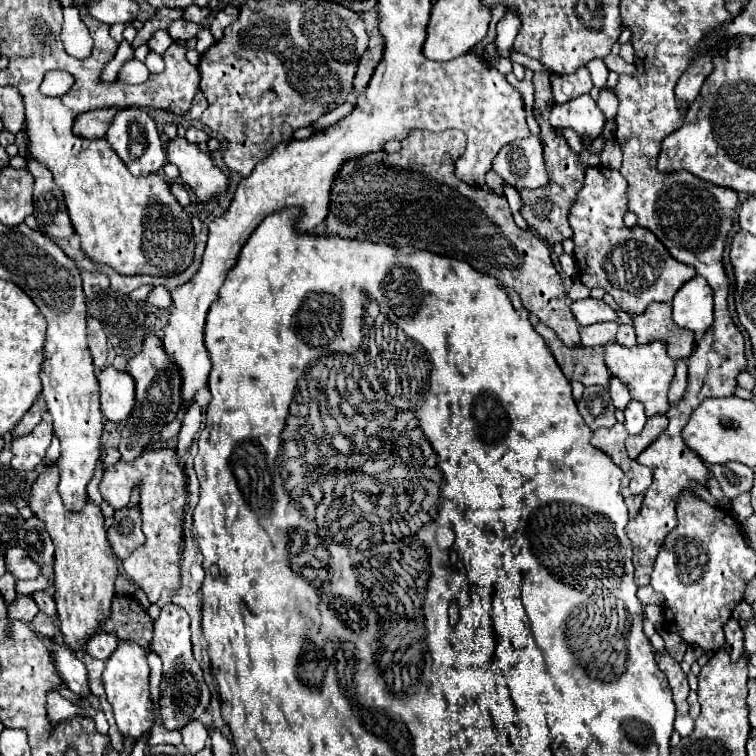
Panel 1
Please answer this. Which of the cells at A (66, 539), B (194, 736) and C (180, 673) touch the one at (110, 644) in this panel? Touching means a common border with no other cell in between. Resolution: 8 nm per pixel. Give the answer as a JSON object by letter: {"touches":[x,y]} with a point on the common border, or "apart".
{"A":{"touches":[89,639]},"B":"apart","C":"apart"}

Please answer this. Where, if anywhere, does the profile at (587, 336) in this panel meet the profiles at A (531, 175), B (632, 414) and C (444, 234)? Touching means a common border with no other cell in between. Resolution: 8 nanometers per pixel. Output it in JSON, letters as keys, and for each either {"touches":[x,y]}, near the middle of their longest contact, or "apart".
{"A":"apart","B":"apart","C":{"touches":[579,336]}}

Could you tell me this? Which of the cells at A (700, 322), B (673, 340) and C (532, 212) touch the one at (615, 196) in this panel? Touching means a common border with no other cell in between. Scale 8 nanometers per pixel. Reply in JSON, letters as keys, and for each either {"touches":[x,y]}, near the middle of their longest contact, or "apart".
{"A":{"touches":[680,287]},"B":{"touches":[650,304]},"C":{"touches":[573,203]}}

